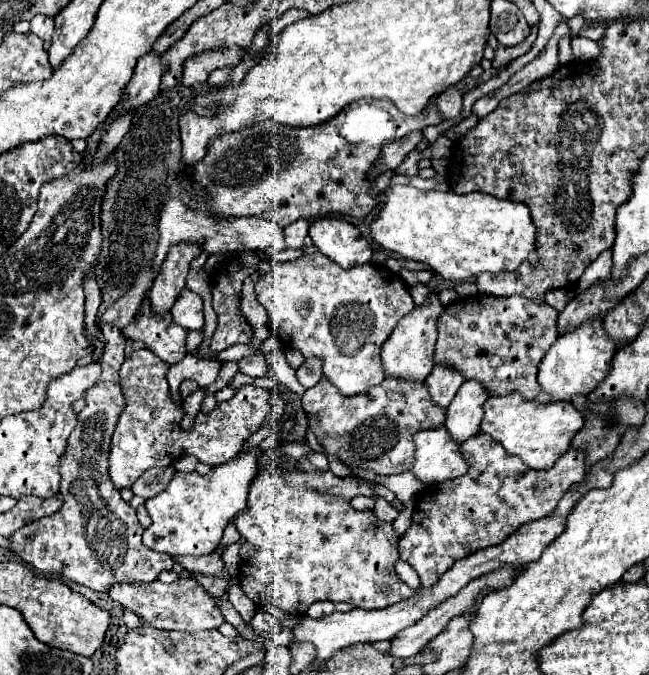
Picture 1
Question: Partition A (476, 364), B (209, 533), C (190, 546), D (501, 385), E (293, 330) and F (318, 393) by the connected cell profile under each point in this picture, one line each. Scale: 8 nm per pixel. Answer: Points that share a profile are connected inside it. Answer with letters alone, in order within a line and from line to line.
A D
B C
E
F

